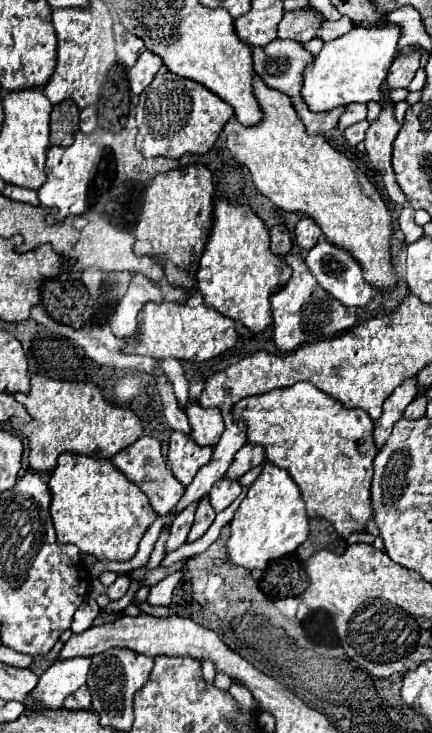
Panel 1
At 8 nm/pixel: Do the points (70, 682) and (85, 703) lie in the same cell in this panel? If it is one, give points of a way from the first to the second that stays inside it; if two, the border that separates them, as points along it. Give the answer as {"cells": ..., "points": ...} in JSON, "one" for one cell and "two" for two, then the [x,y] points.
{"cells":"two","points":[[63,708],[63,701],[69,695],[75,693],[75,691],[77,691],[77,689],[79,689],[81,685],[86,684]]}

